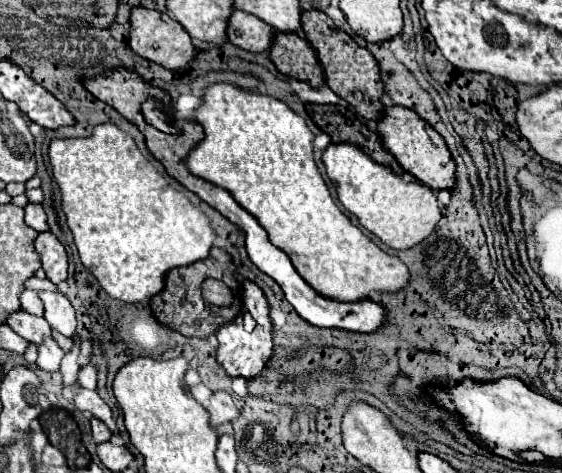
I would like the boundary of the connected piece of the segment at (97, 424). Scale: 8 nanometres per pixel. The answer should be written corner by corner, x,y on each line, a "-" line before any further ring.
92,418
90,422
92,422
92,436
94,436
94,440
96,440
98,444
100,444
100,442
108,442
108,440
112,438
110,430
106,428
106,424
104,424
102,420
96,420
96,418

